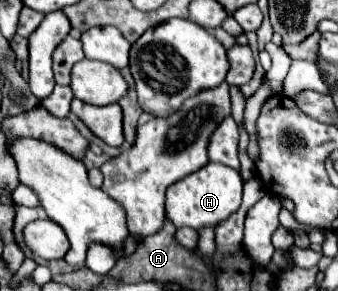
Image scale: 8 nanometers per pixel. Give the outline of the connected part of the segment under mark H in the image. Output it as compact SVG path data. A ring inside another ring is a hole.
M208 163L196 173L176 181L166 191L166 217L174 223L174 227L216 227L224 219L228 219L242 203L242 177L236 169L230 169L222 163Z

